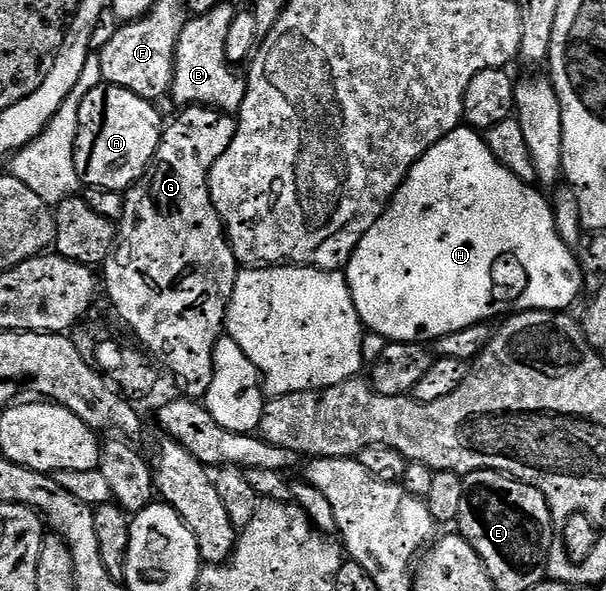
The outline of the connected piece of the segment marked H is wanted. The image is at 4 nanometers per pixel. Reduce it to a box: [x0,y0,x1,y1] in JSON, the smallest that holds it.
[344,124,583,343]

